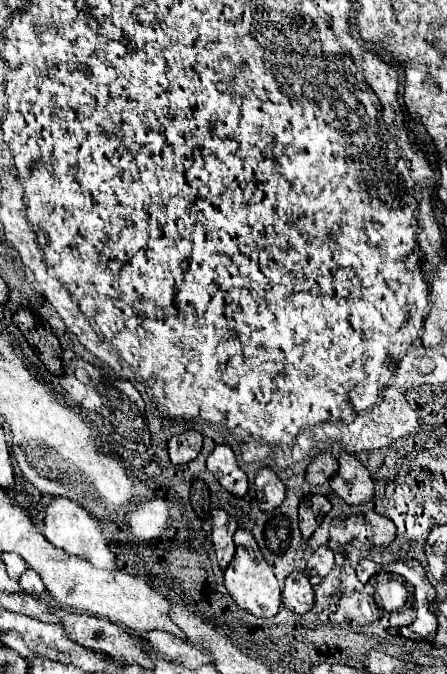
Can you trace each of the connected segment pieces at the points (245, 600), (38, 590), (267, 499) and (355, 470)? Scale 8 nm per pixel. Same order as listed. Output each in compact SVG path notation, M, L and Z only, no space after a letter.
M237 529L235 533L235 557L225 569L225 587L233 601L239 605L239 609L255 615L255 617L275 617L279 613L281 605L281 589L279 583L271 571L271 567L265 563L253 535L245 529Z
M29 569L21 573L21 577L19 577L19 585L21 585L23 591L29 593L29 595L37 595L37 597L41 597L41 595L45 593L45 585L41 583L41 577L39 577L35 571L29 571Z
M261 469L255 479L255 491L261 511L271 511L279 507L285 499L285 485L279 481L279 477L269 469Z
M341 453L339 471L329 481L331 489L347 503L347 505L363 505L373 501L373 481L365 465L361 465L353 455Z

